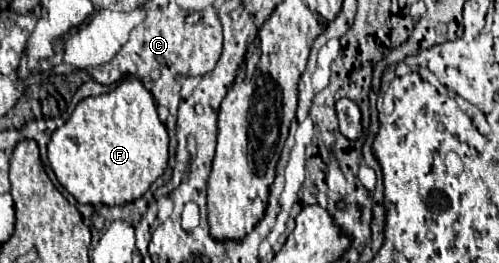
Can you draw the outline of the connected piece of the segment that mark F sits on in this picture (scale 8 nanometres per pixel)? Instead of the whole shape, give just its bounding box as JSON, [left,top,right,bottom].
[47,78,169,204]

